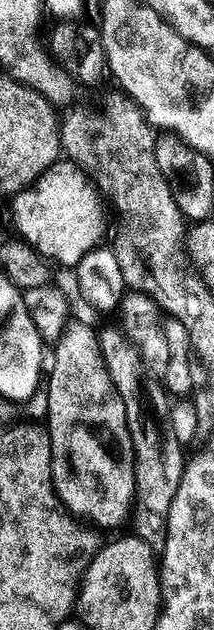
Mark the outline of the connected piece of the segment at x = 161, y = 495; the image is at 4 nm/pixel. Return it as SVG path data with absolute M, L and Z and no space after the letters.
M120 329L101 330L101 355L111 372L111 380L123 400L127 428L131 432L133 445L133 472L135 486L131 505L132 533L145 541L154 552L165 549L165 529L171 500L179 488L179 480L185 471L186 455L181 455L182 443L177 442L170 430L170 403L165 403L166 395L160 389L149 391L145 383L147 371L141 362L140 351L130 345L129 339Z

